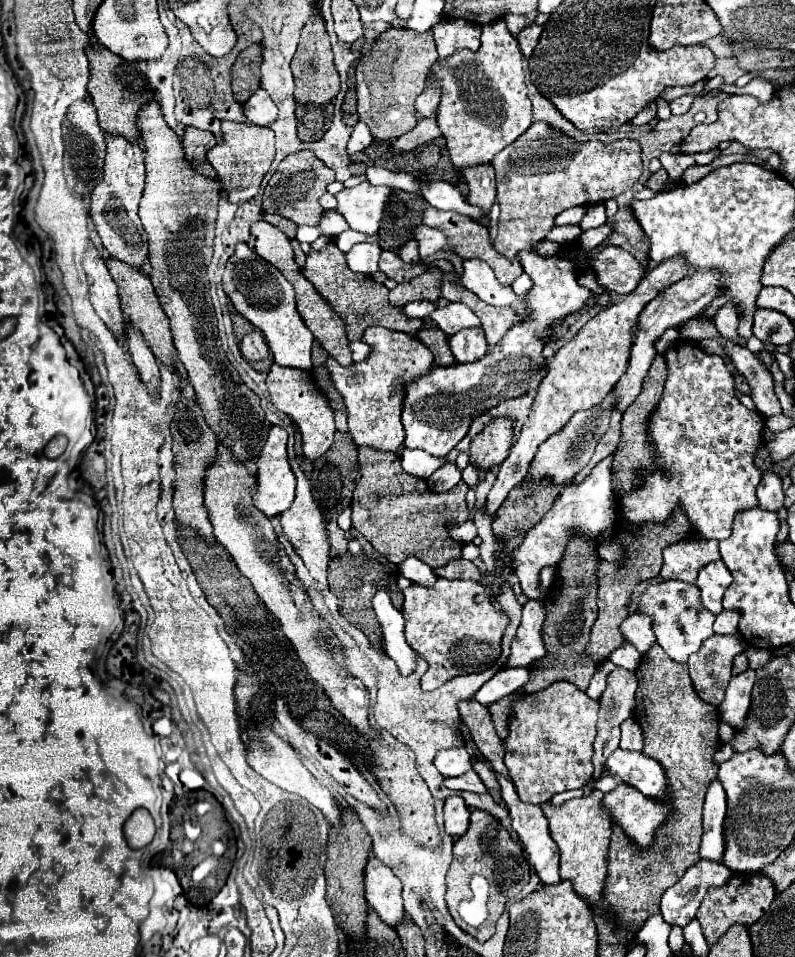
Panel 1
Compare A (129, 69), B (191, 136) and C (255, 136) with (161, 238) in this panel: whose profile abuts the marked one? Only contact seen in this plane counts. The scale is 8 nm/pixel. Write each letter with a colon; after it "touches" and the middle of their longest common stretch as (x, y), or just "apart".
A: touches (136, 118)
B: touches (184, 151)
C: touches (220, 185)

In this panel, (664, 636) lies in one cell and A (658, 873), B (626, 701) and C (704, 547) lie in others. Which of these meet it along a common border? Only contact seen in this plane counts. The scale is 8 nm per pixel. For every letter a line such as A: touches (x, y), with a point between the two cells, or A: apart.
A: touches (669, 655)
B: apart
C: touches (681, 581)

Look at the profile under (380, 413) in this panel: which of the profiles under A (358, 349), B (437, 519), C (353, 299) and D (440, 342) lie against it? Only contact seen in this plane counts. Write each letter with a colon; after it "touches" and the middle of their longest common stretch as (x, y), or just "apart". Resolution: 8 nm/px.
A: touches (369, 351)
B: touches (376, 449)
C: touches (389, 329)
D: touches (428, 348)

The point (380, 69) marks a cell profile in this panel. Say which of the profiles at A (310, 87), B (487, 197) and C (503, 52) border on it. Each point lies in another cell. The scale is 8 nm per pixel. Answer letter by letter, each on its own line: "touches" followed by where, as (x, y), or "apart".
A: apart
B: apart
C: touches (429, 69)

